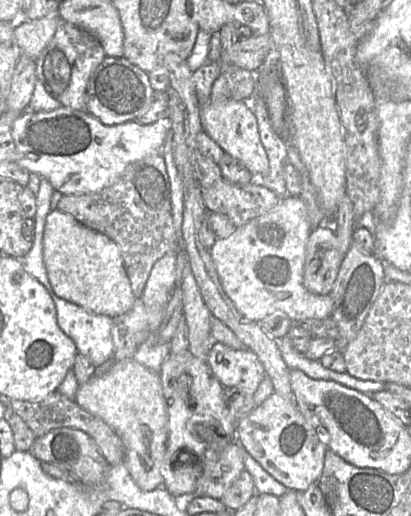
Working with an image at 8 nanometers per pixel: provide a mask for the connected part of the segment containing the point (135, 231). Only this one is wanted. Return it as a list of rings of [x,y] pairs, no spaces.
[[[161,152],[131,163],[111,187],[101,192],[63,195],[57,208],[71,214],[80,223],[105,234],[117,243],[135,298],[141,296],[155,262],[168,252],[178,250],[178,238],[172,219],[171,183]]]

